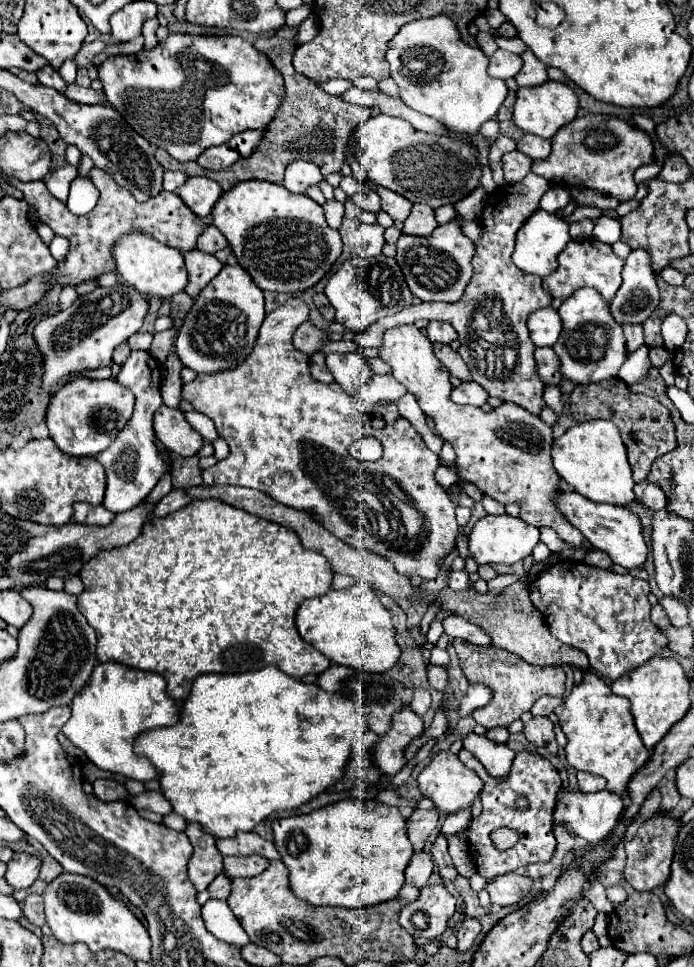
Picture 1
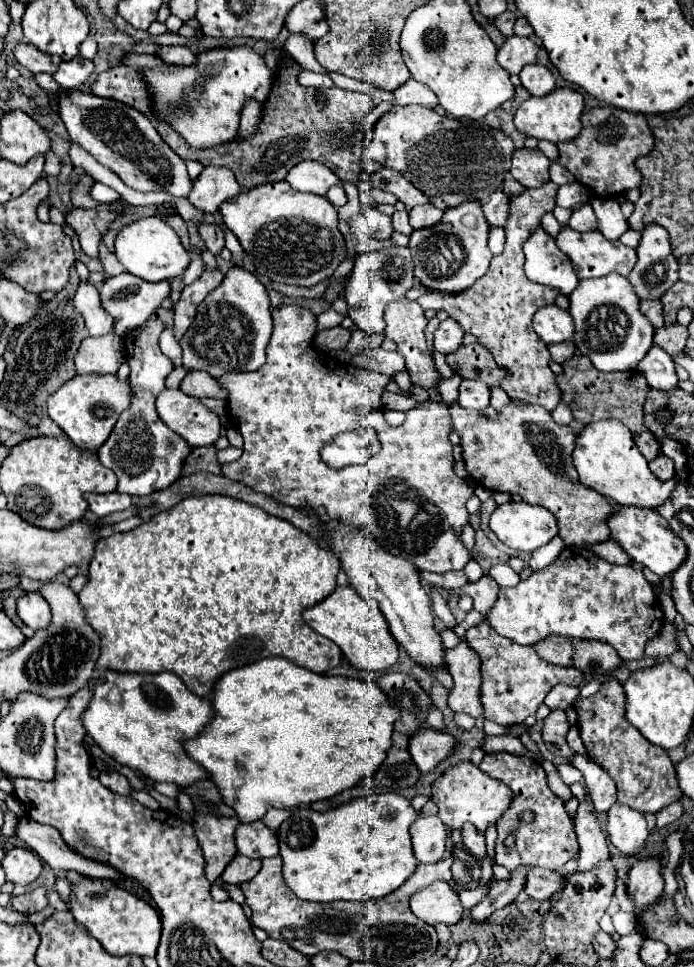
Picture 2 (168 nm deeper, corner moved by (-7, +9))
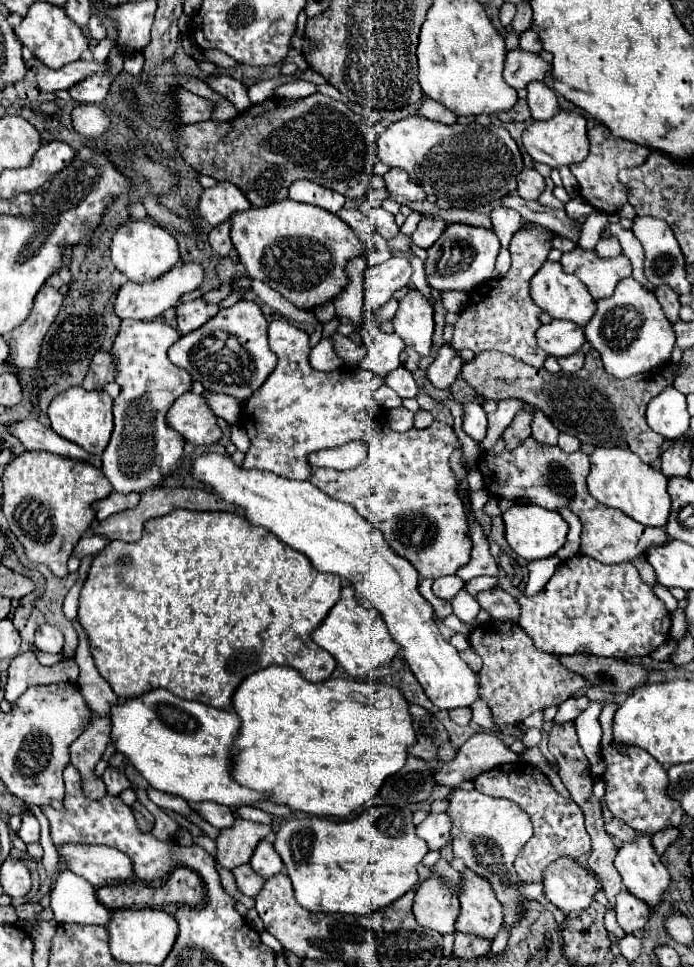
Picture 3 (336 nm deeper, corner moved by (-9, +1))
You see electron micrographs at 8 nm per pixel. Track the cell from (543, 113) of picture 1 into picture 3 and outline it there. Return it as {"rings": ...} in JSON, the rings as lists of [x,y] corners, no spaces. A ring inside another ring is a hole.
{"rings":[[[559,110],[555,114],[555,118],[551,118],[549,122],[531,122],[523,134],[523,146],[535,162],[549,164],[551,168],[579,164],[587,158],[587,152],[589,152],[589,140],[587,140],[587,126],[585,124],[587,122],[581,114]]]}

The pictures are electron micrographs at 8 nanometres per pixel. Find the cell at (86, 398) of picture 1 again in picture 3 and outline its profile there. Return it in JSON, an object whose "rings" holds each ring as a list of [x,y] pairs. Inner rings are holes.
{"rings":[[[77,386],[77,388],[69,388],[69,390],[61,392],[59,396],[55,396],[53,402],[49,404],[47,412],[49,412],[49,418],[51,418],[51,428],[59,436],[79,444],[89,454],[99,456],[99,454],[105,452],[109,438],[111,438],[111,432],[113,432],[111,406],[113,406],[113,400],[103,390],[89,392],[83,386]]]}

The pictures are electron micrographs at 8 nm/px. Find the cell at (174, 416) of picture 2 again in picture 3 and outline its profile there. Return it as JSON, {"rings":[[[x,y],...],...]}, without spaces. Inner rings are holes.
{"rings":[[[185,392],[169,408],[169,426],[175,426],[181,436],[193,444],[217,444],[221,438],[221,428],[217,426],[215,414],[209,410],[203,396]]]}

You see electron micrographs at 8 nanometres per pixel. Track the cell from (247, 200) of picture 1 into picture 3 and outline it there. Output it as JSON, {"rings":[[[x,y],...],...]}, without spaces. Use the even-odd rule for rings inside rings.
{"rings":[[[287,198],[285,202],[275,202],[273,206],[249,208],[245,212],[233,214],[231,240],[235,250],[239,252],[239,262],[245,266],[247,278],[265,282],[301,310],[315,310],[317,306],[335,300],[335,296],[349,282],[349,276],[345,272],[347,262],[365,254],[365,244],[345,222],[341,222],[341,218],[337,218],[337,214],[331,214],[317,206],[293,202],[291,198]]]}

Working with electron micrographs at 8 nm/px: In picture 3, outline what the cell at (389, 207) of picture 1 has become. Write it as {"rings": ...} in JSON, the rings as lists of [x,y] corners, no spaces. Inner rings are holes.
{"rings":[[[391,168],[383,178],[385,178],[387,190],[391,194],[403,194],[409,200],[425,200],[425,192],[421,190],[421,186],[415,180],[411,180],[409,174],[405,174],[405,170]]]}

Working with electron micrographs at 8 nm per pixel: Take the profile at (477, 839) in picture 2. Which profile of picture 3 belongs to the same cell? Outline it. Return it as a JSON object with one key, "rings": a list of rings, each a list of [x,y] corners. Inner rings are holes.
{"rings":[[[465,868],[461,870],[461,874],[461,912],[457,916],[455,930],[493,942],[503,924],[501,904],[497,902],[497,898],[493,898],[493,890],[485,882],[485,878],[477,878],[477,874]]]}

